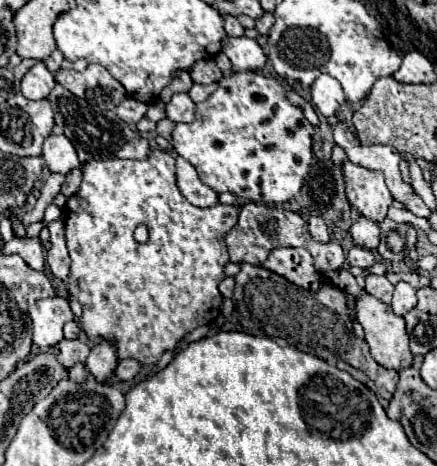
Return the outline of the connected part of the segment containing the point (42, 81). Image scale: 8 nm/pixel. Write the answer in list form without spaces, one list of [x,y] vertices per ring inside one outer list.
[[[36,62],[24,74],[20,86],[22,86],[22,94],[28,100],[42,100],[42,98],[46,98],[52,92],[52,88],[56,86],[56,80],[54,80],[54,74],[48,72],[44,62]]]

